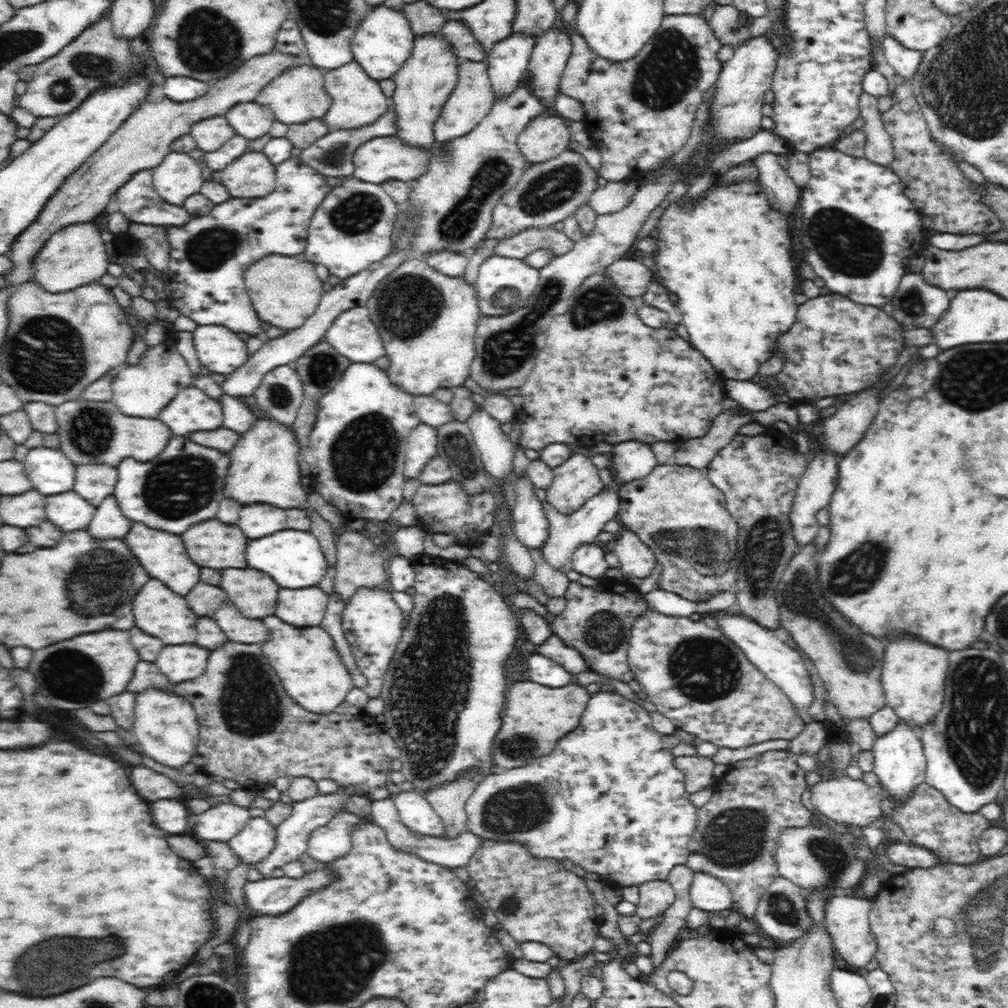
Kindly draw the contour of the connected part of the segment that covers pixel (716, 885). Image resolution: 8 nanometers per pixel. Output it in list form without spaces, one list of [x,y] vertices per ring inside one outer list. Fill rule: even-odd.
[[[694,873],[689,895],[692,906],[706,912],[728,913],[735,905],[728,885],[708,873]]]

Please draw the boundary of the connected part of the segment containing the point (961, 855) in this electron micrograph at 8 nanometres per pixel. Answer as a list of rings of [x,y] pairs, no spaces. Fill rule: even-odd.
[[[920,784],[906,802],[898,802],[891,820],[904,831],[904,838],[936,853],[944,864],[973,865],[982,860],[977,840],[983,832],[995,825],[980,813],[966,813],[950,804],[946,797],[928,784]]]

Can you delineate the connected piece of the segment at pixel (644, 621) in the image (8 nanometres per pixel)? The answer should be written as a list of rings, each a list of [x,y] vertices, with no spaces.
[[[649,607],[640,616],[636,616],[636,620],[632,622],[631,627],[632,638],[628,638],[627,663],[630,664],[633,676],[636,676],[638,682],[642,684],[642,688],[648,694],[652,694],[652,698],[654,698],[652,702],[656,705],[656,711],[670,719],[676,729],[680,728],[680,730],[689,732],[704,741],[713,742],[718,747],[733,749],[744,748],[745,746],[756,744],[756,742],[760,743],[767,740],[792,740],[792,738],[796,738],[804,730],[805,724],[808,721],[804,713],[797,710],[786,696],[786,693],[777,688],[770,680],[767,680],[766,676],[747,660],[742,650],[733,641],[724,635],[720,629],[710,625],[707,621],[694,622],[694,619],[690,619],[688,616],[666,616]]]

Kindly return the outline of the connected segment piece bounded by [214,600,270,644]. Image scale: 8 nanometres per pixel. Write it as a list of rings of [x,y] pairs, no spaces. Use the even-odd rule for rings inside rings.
[[[226,600],[214,614],[214,620],[220,624],[220,628],[226,632],[228,640],[242,642],[242,644],[260,644],[270,640],[268,628],[262,624],[262,620],[248,620],[244,618],[230,600]]]

